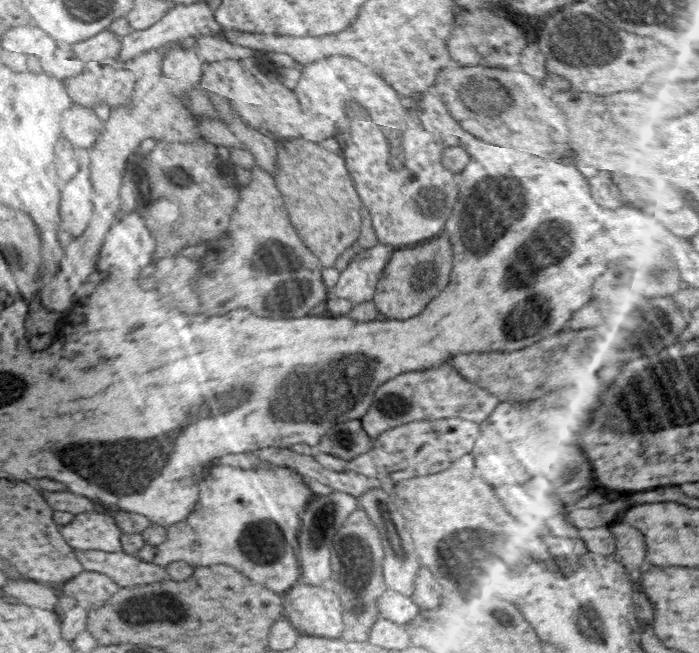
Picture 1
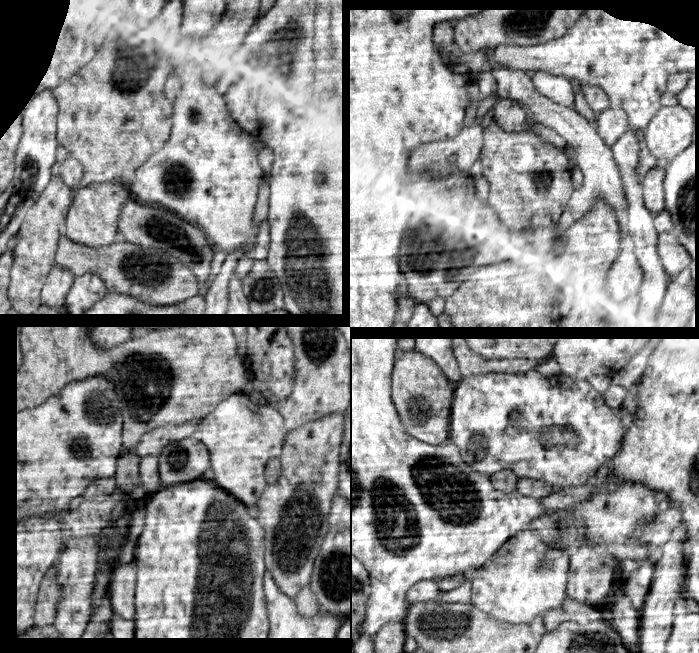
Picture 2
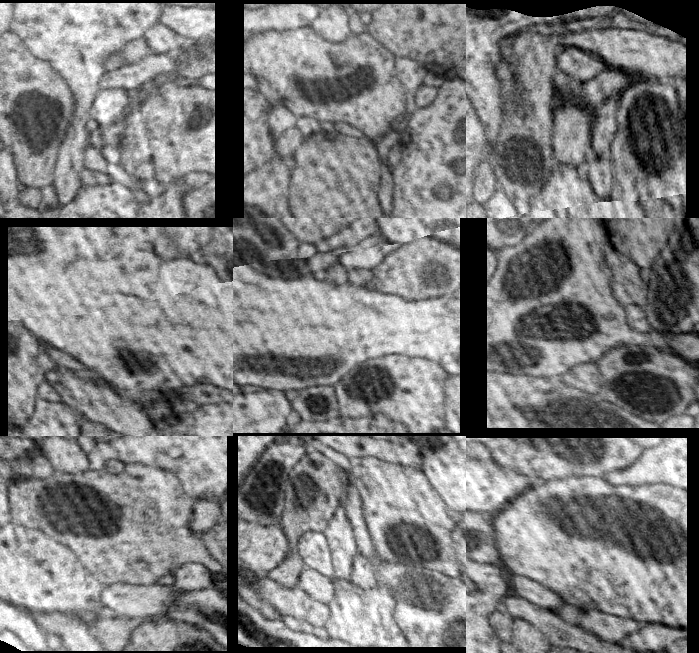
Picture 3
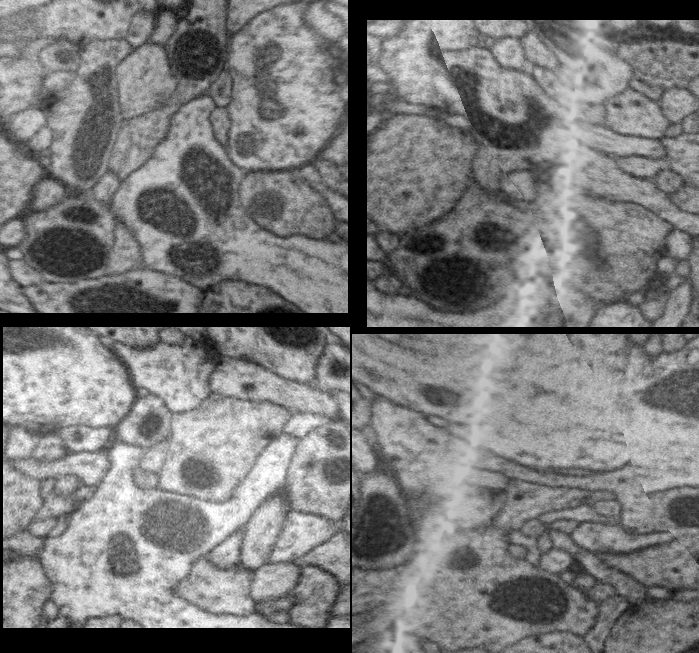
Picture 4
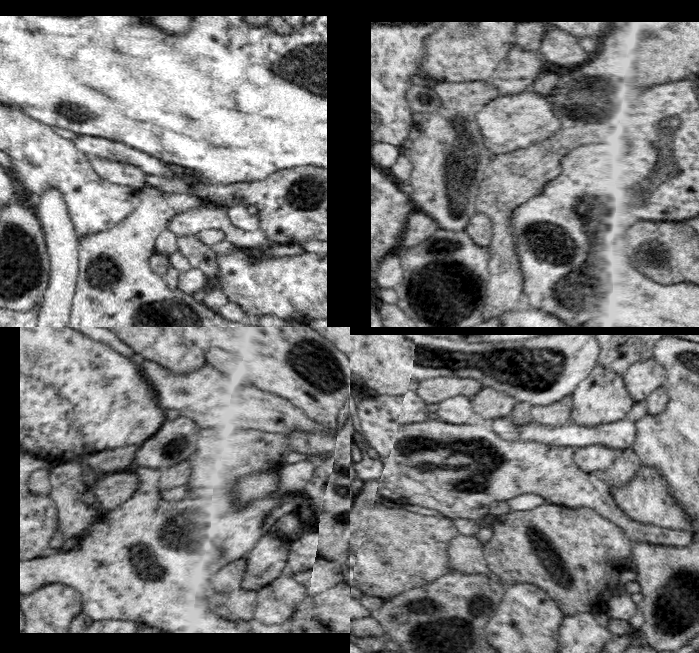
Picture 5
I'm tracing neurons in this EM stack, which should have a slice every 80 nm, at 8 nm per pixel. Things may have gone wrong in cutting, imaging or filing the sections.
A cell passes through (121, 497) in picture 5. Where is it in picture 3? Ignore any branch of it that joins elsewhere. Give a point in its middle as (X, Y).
(559, 633)

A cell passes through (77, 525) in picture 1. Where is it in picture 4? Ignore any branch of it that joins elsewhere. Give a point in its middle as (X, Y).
(595, 537)

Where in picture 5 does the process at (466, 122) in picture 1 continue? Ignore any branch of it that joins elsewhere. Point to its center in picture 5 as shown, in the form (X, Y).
(511, 123)

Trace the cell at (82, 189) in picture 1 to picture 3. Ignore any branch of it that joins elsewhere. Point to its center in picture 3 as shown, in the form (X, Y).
(108, 107)

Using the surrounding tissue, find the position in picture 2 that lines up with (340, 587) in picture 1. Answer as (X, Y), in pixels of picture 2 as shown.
(119, 244)

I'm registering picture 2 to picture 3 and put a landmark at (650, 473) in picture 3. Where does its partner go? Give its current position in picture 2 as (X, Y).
(273, 614)

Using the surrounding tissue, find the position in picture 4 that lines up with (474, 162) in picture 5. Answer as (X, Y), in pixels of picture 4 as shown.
(106, 126)

